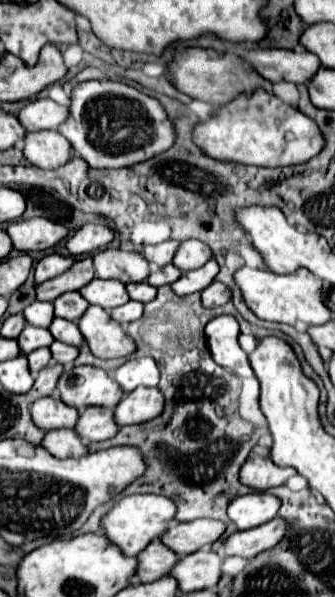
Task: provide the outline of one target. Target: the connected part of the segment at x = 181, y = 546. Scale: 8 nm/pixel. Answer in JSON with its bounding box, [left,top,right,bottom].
[161,520,225,556]

